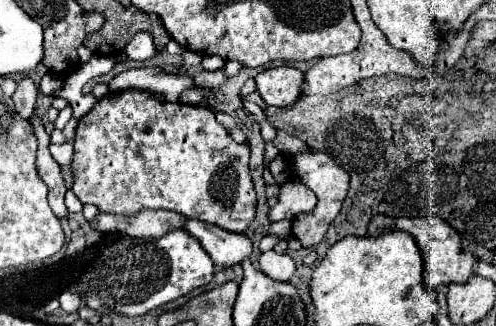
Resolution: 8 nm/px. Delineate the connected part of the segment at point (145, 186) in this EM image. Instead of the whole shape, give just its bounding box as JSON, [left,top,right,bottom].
[73,88,257,234]

